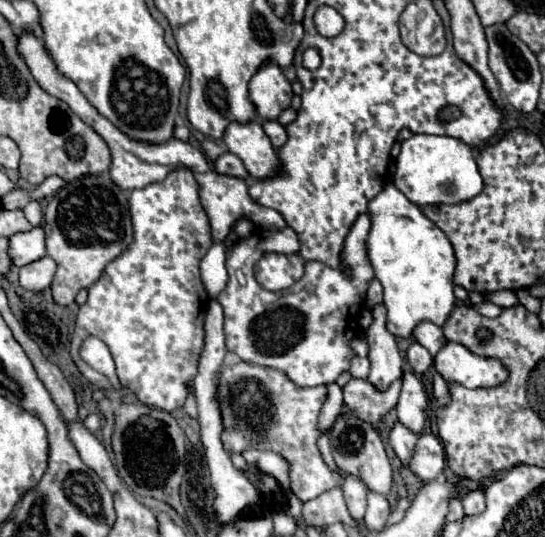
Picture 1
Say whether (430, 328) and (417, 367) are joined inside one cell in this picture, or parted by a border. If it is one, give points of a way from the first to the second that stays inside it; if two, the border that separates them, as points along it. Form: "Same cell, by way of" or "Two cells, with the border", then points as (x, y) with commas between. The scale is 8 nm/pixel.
Two cells, with the border (415, 340), (418, 343), (420, 343), (420, 345), (423, 345), (430, 352), (430, 355), (433, 356)

